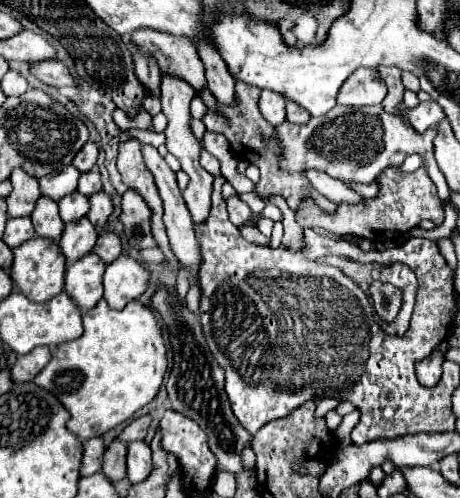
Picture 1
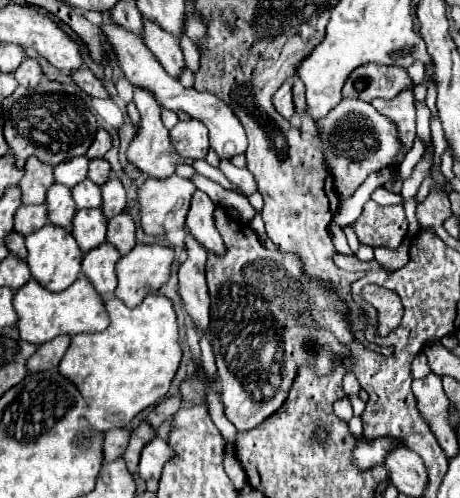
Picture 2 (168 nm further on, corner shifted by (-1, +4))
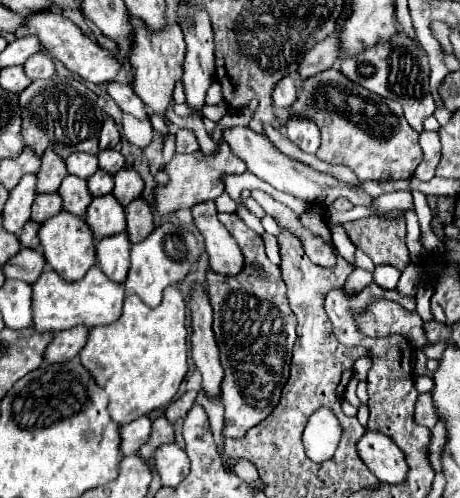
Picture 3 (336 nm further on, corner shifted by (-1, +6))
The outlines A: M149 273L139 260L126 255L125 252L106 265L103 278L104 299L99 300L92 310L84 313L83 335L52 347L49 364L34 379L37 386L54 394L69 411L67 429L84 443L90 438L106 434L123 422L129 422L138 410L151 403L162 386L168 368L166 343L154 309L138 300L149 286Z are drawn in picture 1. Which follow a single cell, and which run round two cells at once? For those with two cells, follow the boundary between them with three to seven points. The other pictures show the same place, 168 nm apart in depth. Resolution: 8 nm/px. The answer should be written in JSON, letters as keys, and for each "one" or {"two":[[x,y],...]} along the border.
{"A":{"two":[[103,299],[115,309],[120,309],[129,301],[137,299]]}}

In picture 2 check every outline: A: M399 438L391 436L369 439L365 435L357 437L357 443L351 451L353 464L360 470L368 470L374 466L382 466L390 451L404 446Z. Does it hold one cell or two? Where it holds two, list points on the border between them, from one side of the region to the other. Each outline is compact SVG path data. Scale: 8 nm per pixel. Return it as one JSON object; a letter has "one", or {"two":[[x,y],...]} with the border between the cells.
{"A":"one"}

